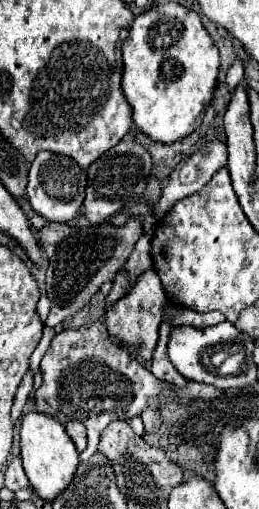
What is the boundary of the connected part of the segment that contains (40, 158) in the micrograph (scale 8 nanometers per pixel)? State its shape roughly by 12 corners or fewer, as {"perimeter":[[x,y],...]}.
{"perimeter":[[40,151],[26,195],[48,221],[82,207],[86,173],[66,155]]}

